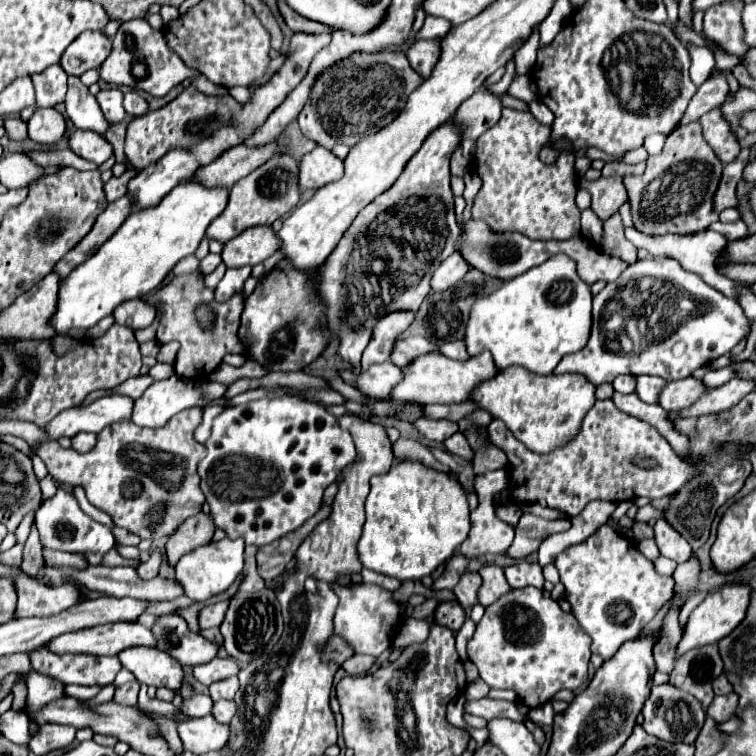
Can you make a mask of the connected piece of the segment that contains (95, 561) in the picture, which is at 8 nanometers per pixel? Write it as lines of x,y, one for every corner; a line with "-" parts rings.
58,490
54,498
42,502
42,506
36,510
34,520
40,532
42,548
60,550
60,552
80,552
84,554
86,562
92,566
98,566
102,562
102,556
116,544
112,532
106,526
94,522
90,516
86,516
80,510
76,498
66,490

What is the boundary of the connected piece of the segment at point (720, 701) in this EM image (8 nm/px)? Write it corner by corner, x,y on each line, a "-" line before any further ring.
736,694
716,696
712,704
706,708
706,716
714,722
726,722
732,718
732,710
736,710

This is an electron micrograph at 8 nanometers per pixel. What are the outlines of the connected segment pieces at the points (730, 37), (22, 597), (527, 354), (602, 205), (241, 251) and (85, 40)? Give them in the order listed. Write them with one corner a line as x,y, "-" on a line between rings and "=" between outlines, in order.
722,2
710,6
704,14
706,38
712,38
722,48
726,48
726,52
738,56
744,56
748,52
748,46
744,46
742,40
742,26
740,26
742,6
744,2
=
20,578
16,582
18,588
18,604
14,610
14,618
28,616
52,616
76,604
76,594
80,590
72,590
72,586
40,586
40,582
32,582
32,578
=
554,254
548,262
512,280
506,280
492,294
478,298
470,308
464,342
470,356
478,356
484,350
492,352
498,370
504,370
508,366
522,366
534,374
552,374
566,354
578,352
586,346
590,326
592,326
590,286
578,278
576,264
570,258
566,258
564,254
=
602,176
594,182
580,178
578,184
580,184
580,188
584,188
592,196
590,208
594,210
594,214
600,220
608,220
626,202
626,188
624,188
620,176
610,176
610,178
=
252,226
224,244
222,260
228,268
256,266
278,252
282,240
270,226
=
100,30
84,32
68,46
68,50
60,58
60,66
68,76
82,76
86,70
100,68
108,50
112,48
112,40
104,36

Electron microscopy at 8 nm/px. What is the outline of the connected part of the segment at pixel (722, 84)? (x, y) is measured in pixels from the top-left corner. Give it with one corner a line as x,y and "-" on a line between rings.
716,74
712,76
708,82
704,82
704,86
698,88
698,92
694,94
694,98
690,100
680,125
697,121
700,116
704,116
706,112
710,112
712,108
724,104
724,98
728,94
728,82
726,82
726,74

